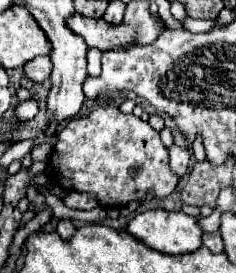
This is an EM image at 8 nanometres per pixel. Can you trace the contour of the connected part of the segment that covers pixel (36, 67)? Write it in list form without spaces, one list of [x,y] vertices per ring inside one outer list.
[[[37,56],[33,60],[29,60],[25,66],[23,66],[25,74],[29,80],[33,82],[43,82],[45,78],[49,78],[49,72],[51,72],[51,60],[49,56]]]

